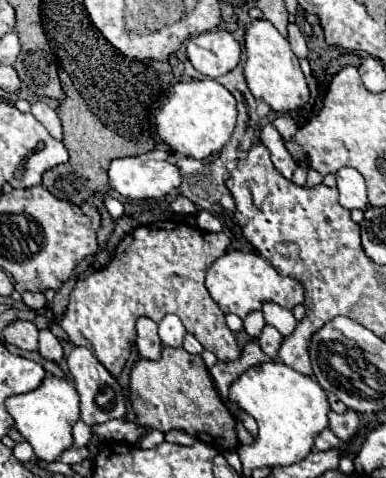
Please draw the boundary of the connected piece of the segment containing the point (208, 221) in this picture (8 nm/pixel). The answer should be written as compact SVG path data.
M201 210L197 215L197 218L201 231L208 233L217 233L222 231L223 226L219 218L210 214L209 212Z

